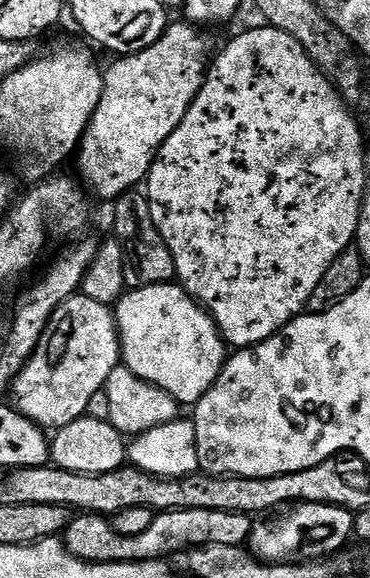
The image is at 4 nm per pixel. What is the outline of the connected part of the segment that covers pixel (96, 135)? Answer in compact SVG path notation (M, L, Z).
M187 21L179 22L169 22L163 37L154 45L142 49L136 55L117 58L116 64L109 71L103 72L104 88L100 104L98 109L94 109L78 148L79 178L93 196L96 194L100 199L115 201L127 191L139 188L147 180L148 171L159 155L160 147L168 140L170 133L174 133L174 129L182 125L190 105L200 92L206 78L206 68L210 63L210 54L208 55L204 48L204 39L199 35L201 32Z

